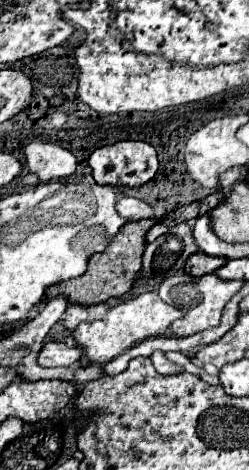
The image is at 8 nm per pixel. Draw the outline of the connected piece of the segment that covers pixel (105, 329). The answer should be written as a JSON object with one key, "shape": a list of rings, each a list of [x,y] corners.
{"shape":[[[146,291],[130,301],[124,301],[120,305],[116,305],[114,309],[110,309],[104,319],[100,321],[92,321],[92,323],[80,323],[76,327],[76,331],[72,333],[72,337],[76,339],[76,343],[84,349],[86,357],[92,361],[92,363],[108,363],[112,361],[114,357],[122,355],[126,349],[134,347],[136,343],[148,339],[148,337],[158,337],[158,335],[164,335],[170,327],[170,323],[174,319],[180,319],[182,311],[164,303],[160,297],[158,297],[158,291]]]}

